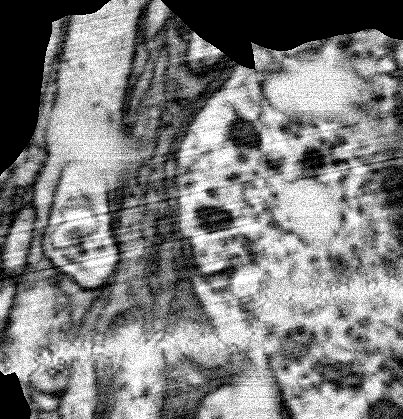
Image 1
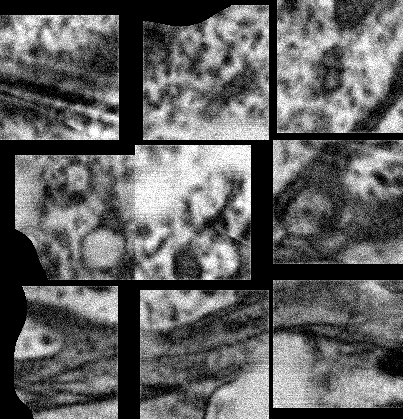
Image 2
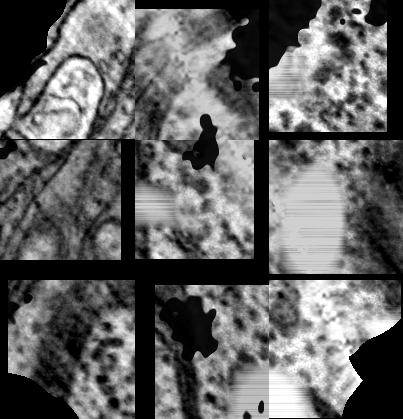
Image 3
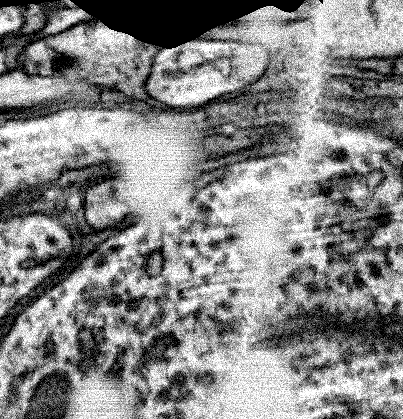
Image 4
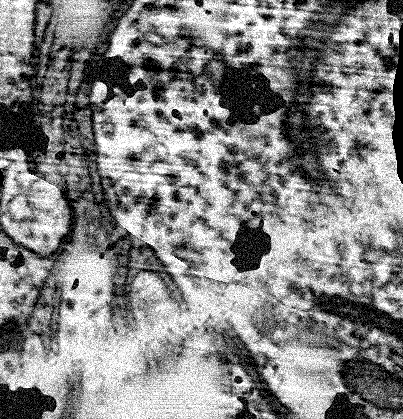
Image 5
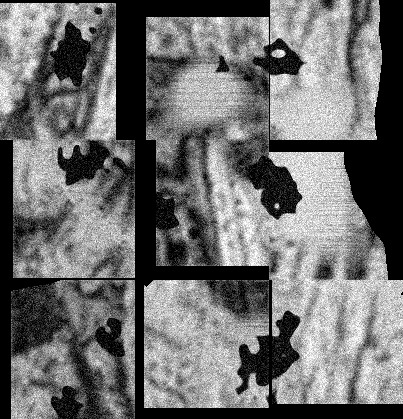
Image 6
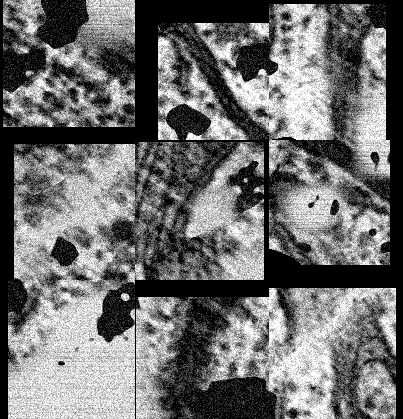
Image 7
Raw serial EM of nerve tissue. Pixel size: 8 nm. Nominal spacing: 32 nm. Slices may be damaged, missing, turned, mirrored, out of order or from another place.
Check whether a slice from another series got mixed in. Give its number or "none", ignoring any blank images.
6

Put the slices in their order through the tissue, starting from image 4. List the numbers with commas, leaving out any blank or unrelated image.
4, 5, 7, 1, 2, 3

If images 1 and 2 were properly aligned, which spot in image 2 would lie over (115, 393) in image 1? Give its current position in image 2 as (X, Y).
(392, 285)

